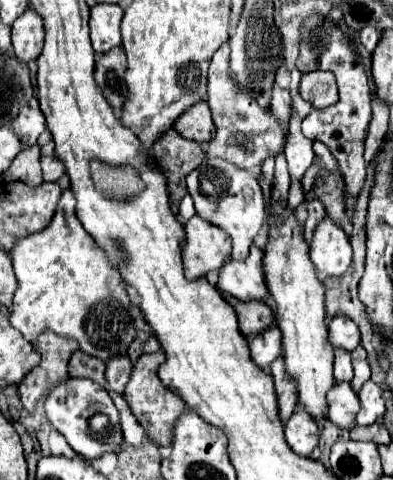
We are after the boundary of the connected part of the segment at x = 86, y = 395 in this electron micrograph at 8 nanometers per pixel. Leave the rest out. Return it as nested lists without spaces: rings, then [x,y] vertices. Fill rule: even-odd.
[[[67,379],[63,381],[61,385],[57,385],[47,397],[45,397],[45,413],[51,421],[51,425],[67,439],[67,443],[73,447],[73,451],[77,455],[81,455],[85,461],[97,461],[101,459],[103,455],[109,455],[109,453],[115,453],[119,455],[121,453],[121,443],[123,443],[123,431],[121,431],[121,421],[119,421],[119,411],[117,407],[113,405],[109,393],[89,381],[89,379]],[[97,413],[103,413],[109,417],[109,425],[103,429],[103,431],[93,431],[89,421],[93,415]]]

